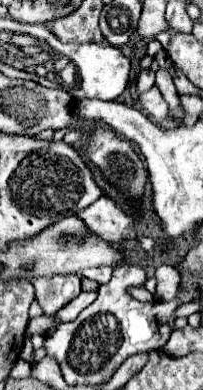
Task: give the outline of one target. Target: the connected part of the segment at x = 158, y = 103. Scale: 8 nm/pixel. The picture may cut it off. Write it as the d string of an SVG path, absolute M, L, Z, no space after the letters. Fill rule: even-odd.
M151 88L145 94L141 94L141 102L143 102L143 108L153 122L160 123L168 116L168 104L158 88Z

